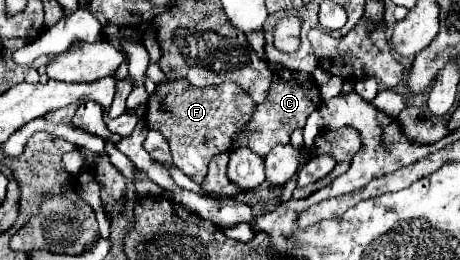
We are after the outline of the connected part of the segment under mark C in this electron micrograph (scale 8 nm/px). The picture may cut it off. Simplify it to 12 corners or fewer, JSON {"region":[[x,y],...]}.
{"region":[[276,72],[238,146],[266,156],[290,144],[322,104],[318,86]]}

